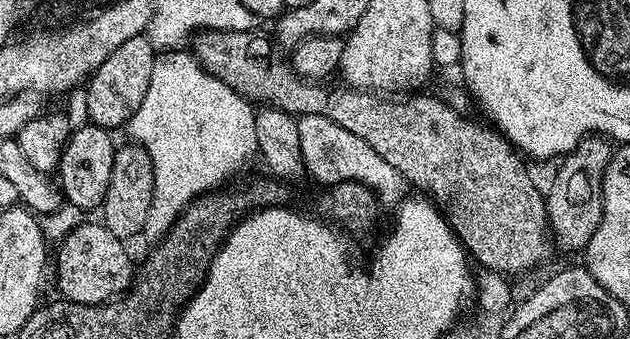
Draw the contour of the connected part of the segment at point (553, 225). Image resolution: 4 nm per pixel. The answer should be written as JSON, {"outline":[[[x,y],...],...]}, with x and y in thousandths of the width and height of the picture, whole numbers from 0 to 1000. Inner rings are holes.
{"outline":[[[937,401],[924,413],[911,442],[889,469],[890,504],[878,525],[865,572],[865,611],[871,640],[871,687],[883,723],[897,737],[927,740],[944,696],[951,649],[957,649],[957,519],[970,472],[975,434],[959,401]]]}

